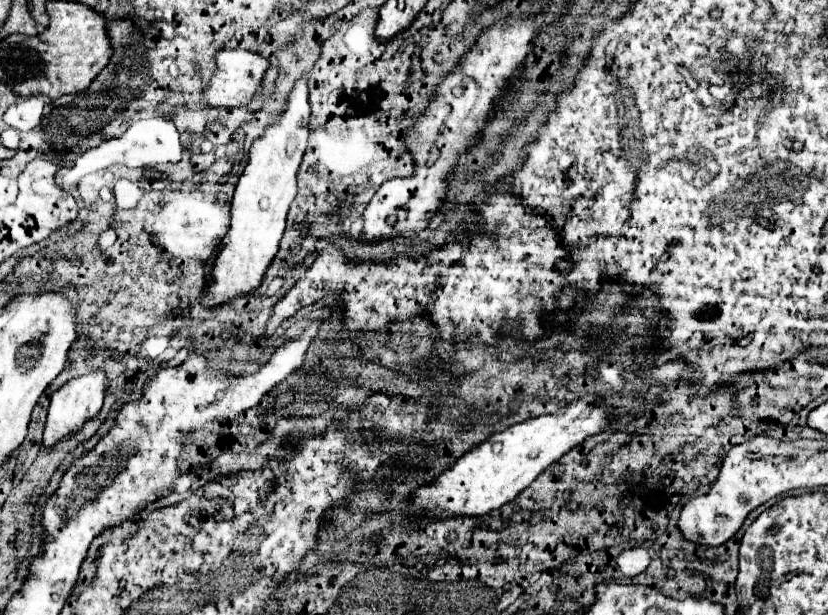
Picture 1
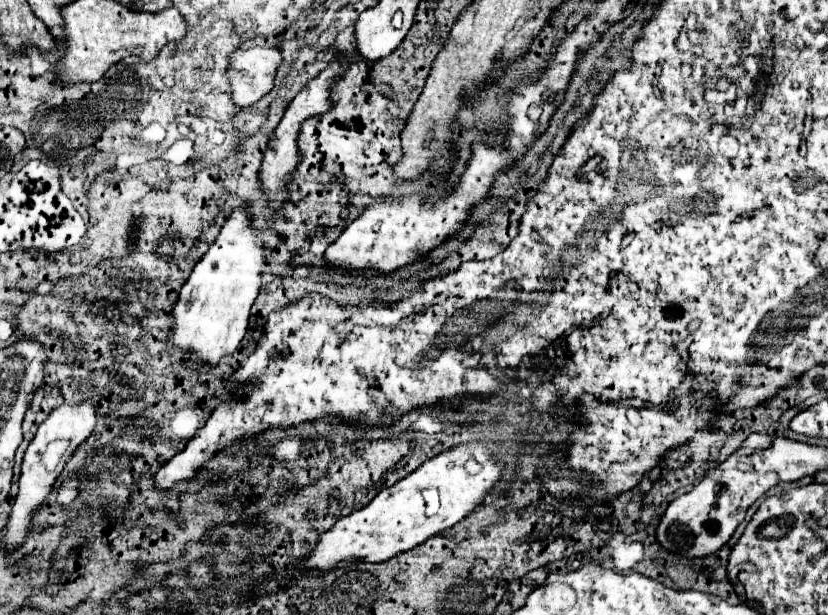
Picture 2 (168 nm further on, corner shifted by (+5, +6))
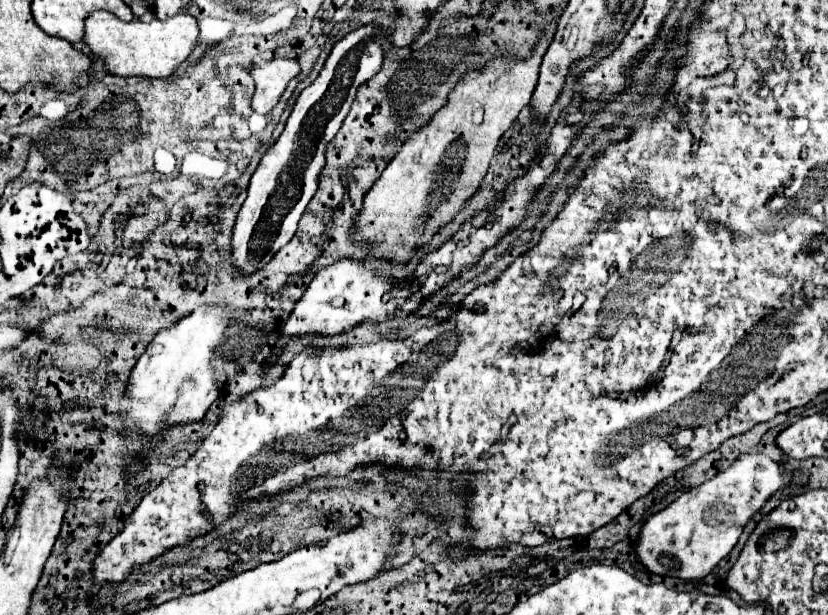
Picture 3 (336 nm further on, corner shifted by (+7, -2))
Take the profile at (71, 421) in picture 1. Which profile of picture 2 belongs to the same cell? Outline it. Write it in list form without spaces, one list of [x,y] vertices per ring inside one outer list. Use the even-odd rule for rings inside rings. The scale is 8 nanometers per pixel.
[[[84,402],[80,406],[56,408],[48,416],[48,420],[38,428],[34,440],[30,442],[30,446],[24,454],[22,474],[20,474],[20,490],[18,490],[18,496],[16,496],[12,512],[10,512],[10,520],[8,520],[8,526],[6,526],[6,538],[4,538],[4,544],[2,544],[6,554],[12,554],[16,548],[20,548],[24,544],[34,512],[48,498],[50,490],[54,488],[56,478],[62,474],[62,470],[68,464],[68,460],[72,458],[74,450],[88,440],[88,436],[94,430],[94,424],[96,424],[96,412],[94,412],[90,402]]]

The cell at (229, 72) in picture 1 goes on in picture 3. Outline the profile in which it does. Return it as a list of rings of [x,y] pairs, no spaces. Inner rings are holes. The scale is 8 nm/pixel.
[[[274,58],[266,66],[254,66],[252,78],[256,82],[256,92],[252,96],[252,110],[258,114],[268,114],[278,98],[282,96],[286,84],[300,72],[296,60]]]

